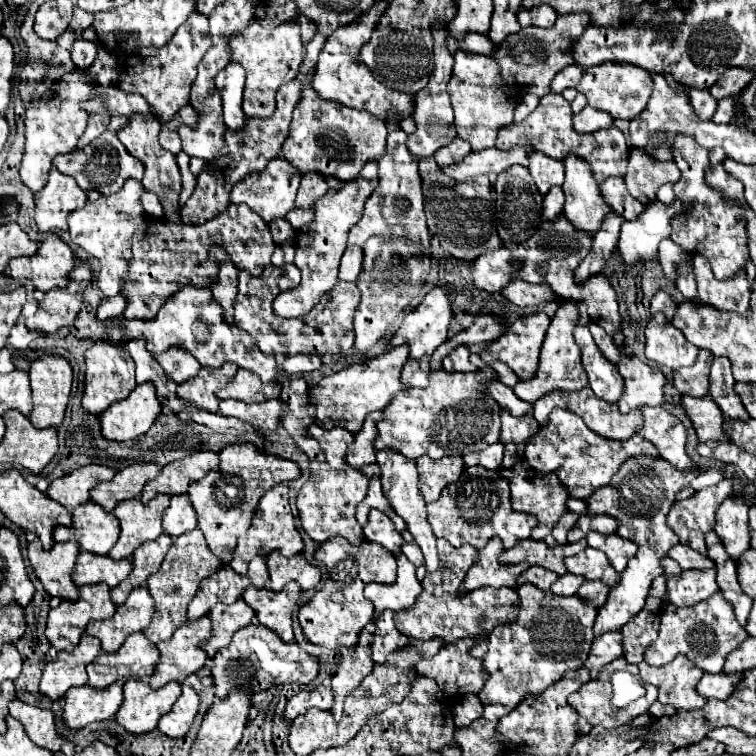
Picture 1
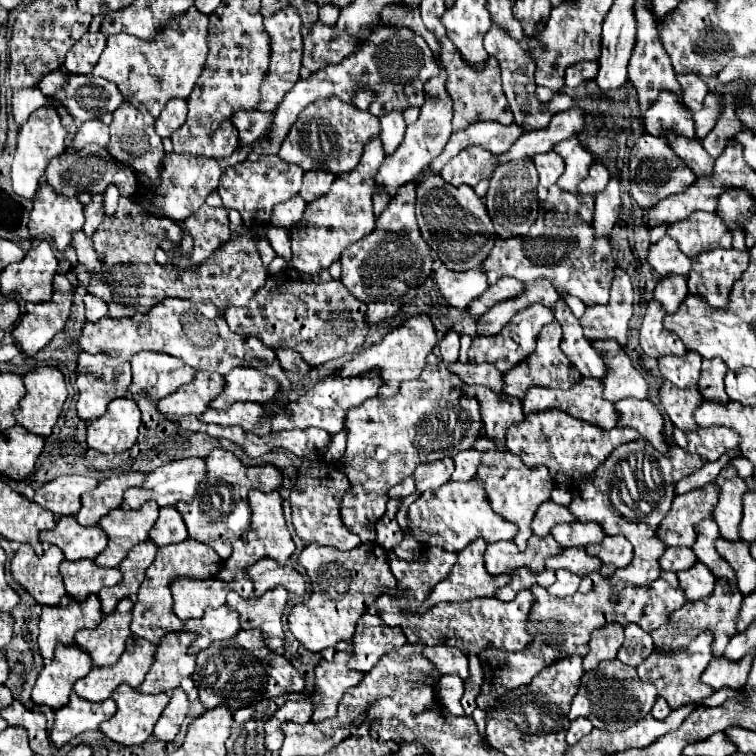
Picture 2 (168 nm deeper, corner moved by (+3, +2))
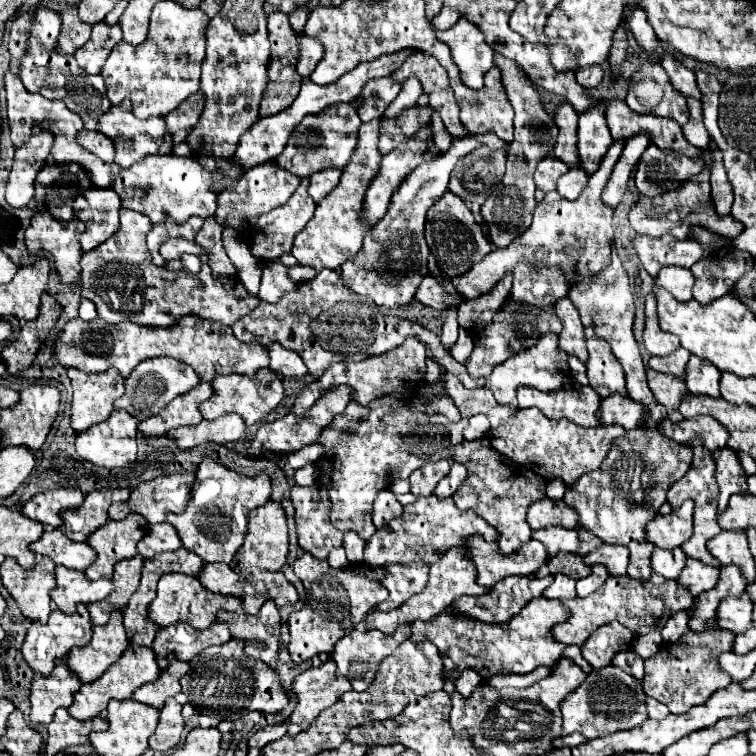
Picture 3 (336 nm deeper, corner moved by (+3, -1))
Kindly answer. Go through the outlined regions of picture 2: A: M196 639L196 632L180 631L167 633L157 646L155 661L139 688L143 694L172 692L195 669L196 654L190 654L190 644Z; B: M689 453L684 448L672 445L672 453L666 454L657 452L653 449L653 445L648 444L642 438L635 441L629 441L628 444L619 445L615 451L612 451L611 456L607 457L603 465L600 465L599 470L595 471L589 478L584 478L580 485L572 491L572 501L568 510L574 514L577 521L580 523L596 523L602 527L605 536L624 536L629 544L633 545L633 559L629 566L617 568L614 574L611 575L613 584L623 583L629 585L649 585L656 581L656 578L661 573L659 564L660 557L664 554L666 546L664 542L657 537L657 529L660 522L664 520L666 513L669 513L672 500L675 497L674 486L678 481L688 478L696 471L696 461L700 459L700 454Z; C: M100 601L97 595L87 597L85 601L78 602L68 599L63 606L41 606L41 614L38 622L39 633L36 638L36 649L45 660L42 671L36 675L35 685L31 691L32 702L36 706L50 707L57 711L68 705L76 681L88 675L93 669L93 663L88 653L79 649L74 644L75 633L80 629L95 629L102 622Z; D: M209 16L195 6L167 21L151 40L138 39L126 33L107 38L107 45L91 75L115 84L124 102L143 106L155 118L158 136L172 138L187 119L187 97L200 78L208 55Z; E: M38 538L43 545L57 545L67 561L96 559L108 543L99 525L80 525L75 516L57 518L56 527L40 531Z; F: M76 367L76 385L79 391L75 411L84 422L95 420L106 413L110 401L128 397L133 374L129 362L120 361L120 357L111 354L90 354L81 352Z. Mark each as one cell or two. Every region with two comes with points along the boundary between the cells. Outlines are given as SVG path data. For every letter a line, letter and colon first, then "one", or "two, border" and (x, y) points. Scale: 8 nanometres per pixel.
A: one
B: one
C: two, border (73, 644), (65, 645), (60, 643), (55, 648), (53, 656), (45, 662)
D: two, border (186, 100), (179, 97), (172, 98), (155, 118)
E: one
F: one

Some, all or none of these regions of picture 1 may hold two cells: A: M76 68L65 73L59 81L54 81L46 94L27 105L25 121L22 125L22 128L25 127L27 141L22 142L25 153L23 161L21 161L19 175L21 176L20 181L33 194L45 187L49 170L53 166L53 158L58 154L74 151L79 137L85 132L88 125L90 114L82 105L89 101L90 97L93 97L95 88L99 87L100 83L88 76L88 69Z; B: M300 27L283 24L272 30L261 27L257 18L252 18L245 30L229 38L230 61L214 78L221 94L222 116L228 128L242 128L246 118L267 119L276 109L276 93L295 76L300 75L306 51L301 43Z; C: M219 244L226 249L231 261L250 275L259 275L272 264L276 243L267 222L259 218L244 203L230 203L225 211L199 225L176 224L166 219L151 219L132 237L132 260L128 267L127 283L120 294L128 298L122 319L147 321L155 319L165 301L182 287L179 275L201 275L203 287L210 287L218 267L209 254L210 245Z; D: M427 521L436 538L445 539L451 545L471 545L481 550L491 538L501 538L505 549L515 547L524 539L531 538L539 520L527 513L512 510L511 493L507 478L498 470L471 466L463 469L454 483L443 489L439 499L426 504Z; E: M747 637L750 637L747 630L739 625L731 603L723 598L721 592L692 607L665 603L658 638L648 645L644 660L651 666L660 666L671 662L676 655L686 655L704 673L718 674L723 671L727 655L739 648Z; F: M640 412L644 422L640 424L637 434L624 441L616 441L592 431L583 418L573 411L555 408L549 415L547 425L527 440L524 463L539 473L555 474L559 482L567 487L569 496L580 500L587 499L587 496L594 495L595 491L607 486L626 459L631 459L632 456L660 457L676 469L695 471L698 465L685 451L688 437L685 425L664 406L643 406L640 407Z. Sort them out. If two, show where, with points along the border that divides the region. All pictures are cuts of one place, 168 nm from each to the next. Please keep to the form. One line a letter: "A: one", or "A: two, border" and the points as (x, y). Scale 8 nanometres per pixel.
A: one
B: two, border (229, 63), (236, 62), (245, 73), (241, 93), (241, 109), (246, 117)
C: one
D: one
E: one
F: two, border (637, 434), (646, 439), (658, 451), (660, 456)

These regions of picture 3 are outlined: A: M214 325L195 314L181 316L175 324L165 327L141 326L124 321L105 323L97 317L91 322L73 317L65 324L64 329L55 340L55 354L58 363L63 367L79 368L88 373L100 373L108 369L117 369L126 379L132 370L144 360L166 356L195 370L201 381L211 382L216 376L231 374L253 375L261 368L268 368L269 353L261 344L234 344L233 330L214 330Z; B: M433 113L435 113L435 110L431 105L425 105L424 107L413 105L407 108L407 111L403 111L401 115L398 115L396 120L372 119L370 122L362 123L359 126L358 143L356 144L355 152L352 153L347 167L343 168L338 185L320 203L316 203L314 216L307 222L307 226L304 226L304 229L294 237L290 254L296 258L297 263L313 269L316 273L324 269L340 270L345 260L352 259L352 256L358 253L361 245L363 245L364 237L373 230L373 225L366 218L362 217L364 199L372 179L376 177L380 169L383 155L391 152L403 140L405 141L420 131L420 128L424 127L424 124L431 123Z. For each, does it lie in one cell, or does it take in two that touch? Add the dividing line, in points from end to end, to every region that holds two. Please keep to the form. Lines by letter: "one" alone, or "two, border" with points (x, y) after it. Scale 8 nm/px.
A: one
B: two, border (382, 120), (379, 126), (380, 135), (377, 144), (377, 148), (382, 155)

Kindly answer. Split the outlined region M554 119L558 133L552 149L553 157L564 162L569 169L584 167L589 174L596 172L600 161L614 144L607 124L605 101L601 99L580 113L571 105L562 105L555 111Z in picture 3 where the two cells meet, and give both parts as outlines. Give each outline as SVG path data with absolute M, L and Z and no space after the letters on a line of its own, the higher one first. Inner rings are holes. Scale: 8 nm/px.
M599 100L579 113L577 120L578 154L581 167L589 174L596 172L604 159L614 138L607 124L607 105Z
M562 105L555 111L554 119L558 133L552 149L553 157L564 162L569 169L580 168L581 162L577 148L579 112L576 112L571 105Z

